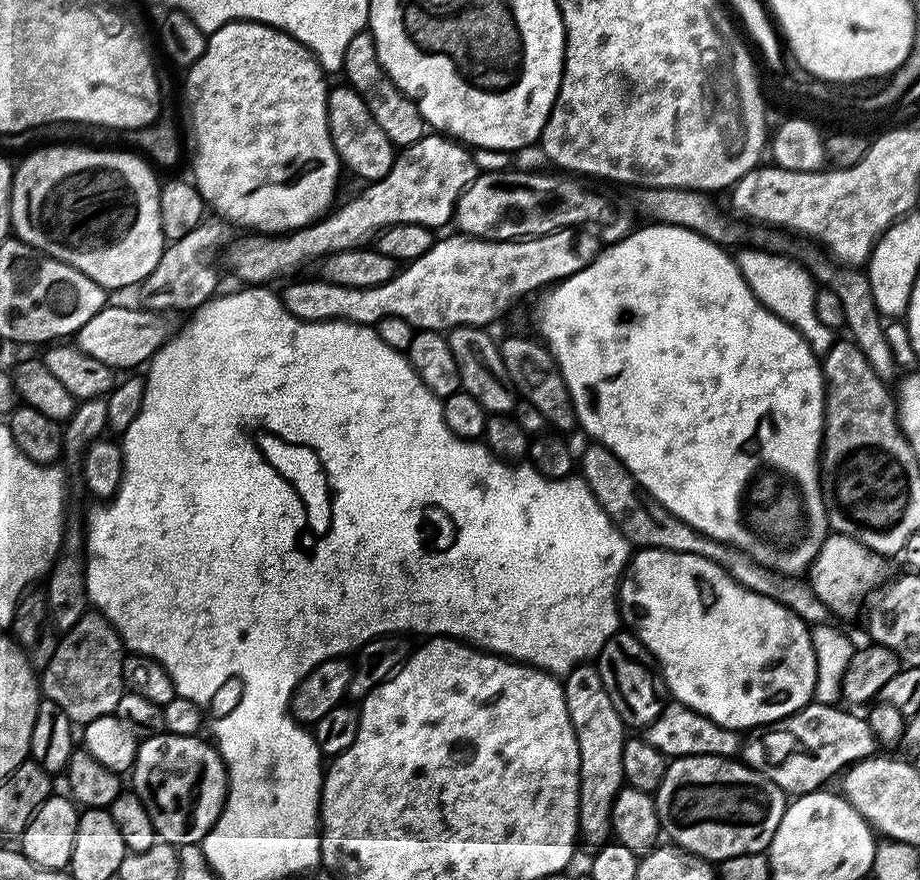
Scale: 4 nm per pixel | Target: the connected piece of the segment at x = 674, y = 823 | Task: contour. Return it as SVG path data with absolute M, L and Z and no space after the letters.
M682 756L673 759L654 794L663 835L678 848L685 848L709 862L738 858L738 854L764 852L782 822L786 794L770 778L736 758L726 756Z

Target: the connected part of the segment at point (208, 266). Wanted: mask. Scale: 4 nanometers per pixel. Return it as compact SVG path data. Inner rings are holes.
M219 219L210 220L190 230L186 238L178 238L165 247L158 266L142 284L142 289L144 288L145 294L148 295L146 304L151 311L165 314L173 314L172 312L191 314L217 295L216 255L219 254L220 247L227 242L230 228L227 223Z

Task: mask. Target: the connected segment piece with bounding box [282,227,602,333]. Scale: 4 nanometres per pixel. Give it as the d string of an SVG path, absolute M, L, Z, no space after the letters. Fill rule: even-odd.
M579 227L563 228L557 232L551 232L545 236L533 236L522 240L477 240L475 236L466 236L463 234L455 234L456 236L448 236L445 238L437 239L436 243L430 246L430 250L426 254L422 254L422 258L417 260L409 260L397 271L394 278L390 278L390 282L382 282L382 286L370 286L369 288L351 288L350 286L338 286L331 284L329 280L322 280L313 278L313 280L300 280L304 278L296 278L291 282L283 285L284 292L282 291L282 299L286 310L290 314L294 314L294 318L299 320L348 320L352 324L367 324L369 326L376 325L379 320L387 316L394 318L406 318L406 322L410 322L412 327L417 330L427 330L429 332L442 332L447 333L454 328L483 328L487 329L488 324L492 324L496 320L496 316L504 316L511 310L512 304L519 302L523 296L531 294L535 288L539 290L547 289L549 286L566 279L567 276L572 276L578 270L585 268L590 262L594 262L597 256L602 251L602 244L599 244L594 237L591 236L591 231L581 230Z

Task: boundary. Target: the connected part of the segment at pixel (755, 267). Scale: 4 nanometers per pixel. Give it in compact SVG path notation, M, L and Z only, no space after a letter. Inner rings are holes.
M768 250L748 251L752 252L737 255L735 262L740 267L740 272L746 278L752 293L775 316L782 318L790 327L796 328L802 339L812 347L813 352L817 354L828 352L834 343L834 332L833 329L822 326L822 322L818 322L818 314L814 314L814 298L818 285L813 280L812 273L803 263L797 262L787 255L773 254Z

